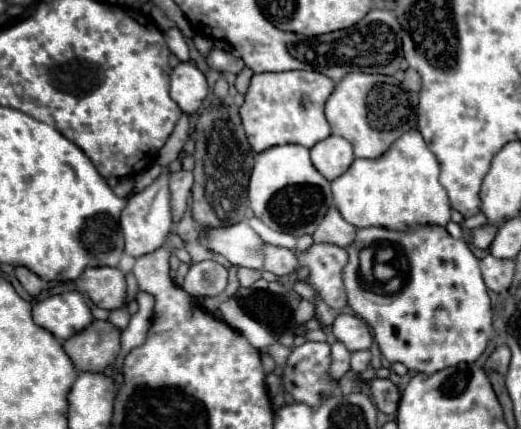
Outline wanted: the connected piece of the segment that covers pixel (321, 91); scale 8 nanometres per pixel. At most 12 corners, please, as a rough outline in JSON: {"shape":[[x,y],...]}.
{"shape":[[317,71],[253,75],[239,107],[251,149],[313,147],[335,81]]}

